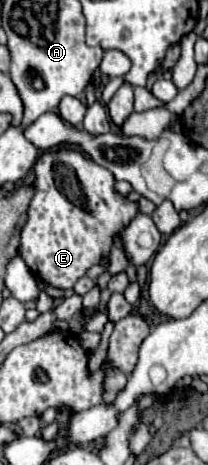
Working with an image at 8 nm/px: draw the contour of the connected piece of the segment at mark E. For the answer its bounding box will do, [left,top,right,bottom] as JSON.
[20,148,140,291]

